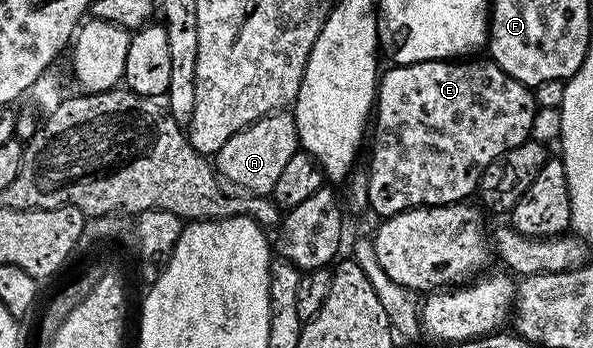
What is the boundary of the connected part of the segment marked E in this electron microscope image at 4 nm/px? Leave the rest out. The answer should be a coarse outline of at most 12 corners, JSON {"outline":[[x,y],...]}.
{"outline":[[492,60],[376,83],[369,209],[467,201],[530,138],[533,89]]}

